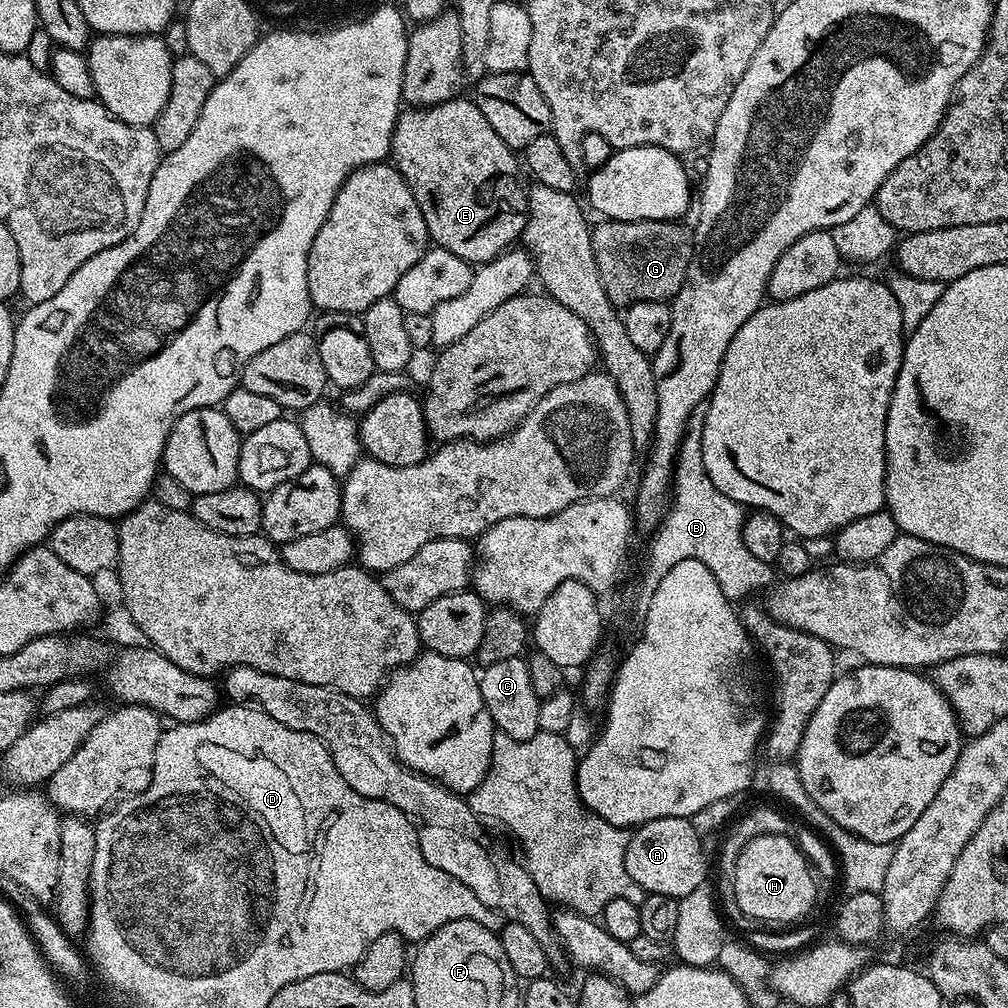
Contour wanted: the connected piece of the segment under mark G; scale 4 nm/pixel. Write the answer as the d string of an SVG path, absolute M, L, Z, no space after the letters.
M610 220L599 221L600 225L592 228L592 249L598 262L598 274L602 278L602 286L617 309L623 310L630 304L638 302L654 302L655 300L671 301L673 296L682 290L682 282L686 278L686 270L694 254L696 241L693 229L684 222L674 220Z

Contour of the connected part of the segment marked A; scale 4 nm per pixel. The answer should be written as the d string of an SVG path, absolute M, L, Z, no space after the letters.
M683 816L654 818L632 832L626 846L626 871L646 894L653 892L677 898L685 896L690 894L690 890L705 887L707 881L704 879L708 876L708 860L700 844L702 838L695 832L691 819Z

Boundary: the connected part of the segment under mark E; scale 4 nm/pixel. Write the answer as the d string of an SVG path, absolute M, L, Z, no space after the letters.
M457 98L447 100L441 104L430 104L427 106L412 106L407 110L401 111L400 117L396 119L396 129L392 135L392 150L390 153L391 163L400 172L400 177L406 182L406 186L410 186L410 194L414 194L414 202L418 202L418 210L422 210L422 218L426 218L426 230L428 231L429 241L437 248L445 248L450 250L450 254L458 254L458 258L462 258L470 265L479 266L487 264L489 260L499 256L501 252L511 249L512 244L521 239L524 234L524 227L528 221L528 188L526 184L520 181L520 172L522 176L522 168L518 163L518 156L513 149L506 146L506 142L502 142L502 138L498 138L498 134L494 134L490 122L486 122L482 110L478 110L475 99Z

